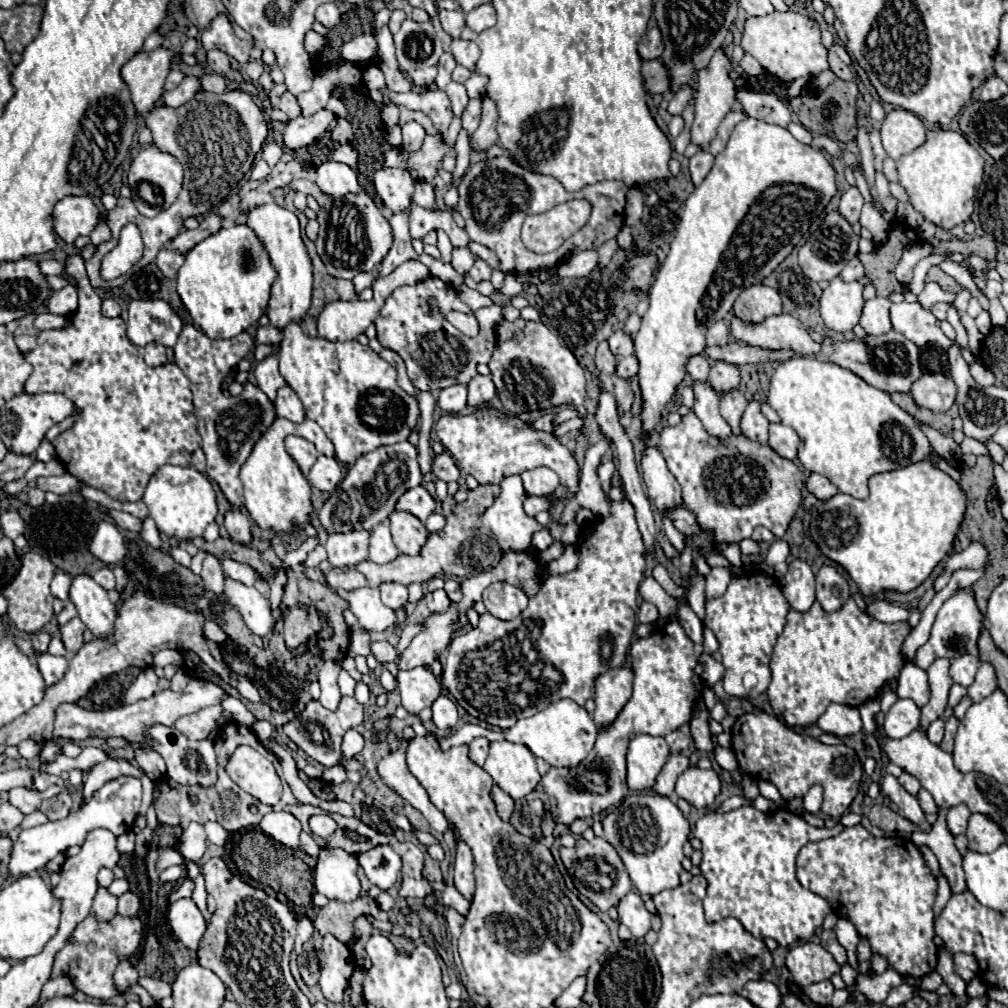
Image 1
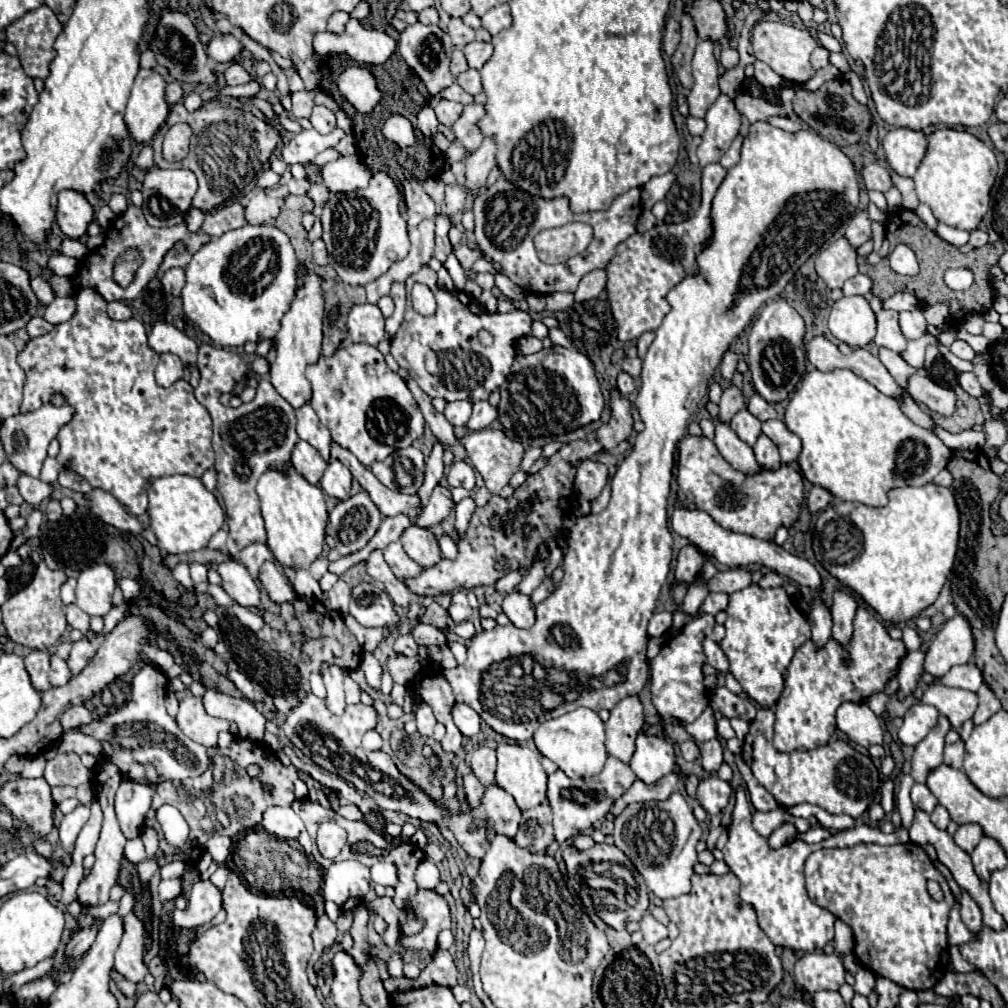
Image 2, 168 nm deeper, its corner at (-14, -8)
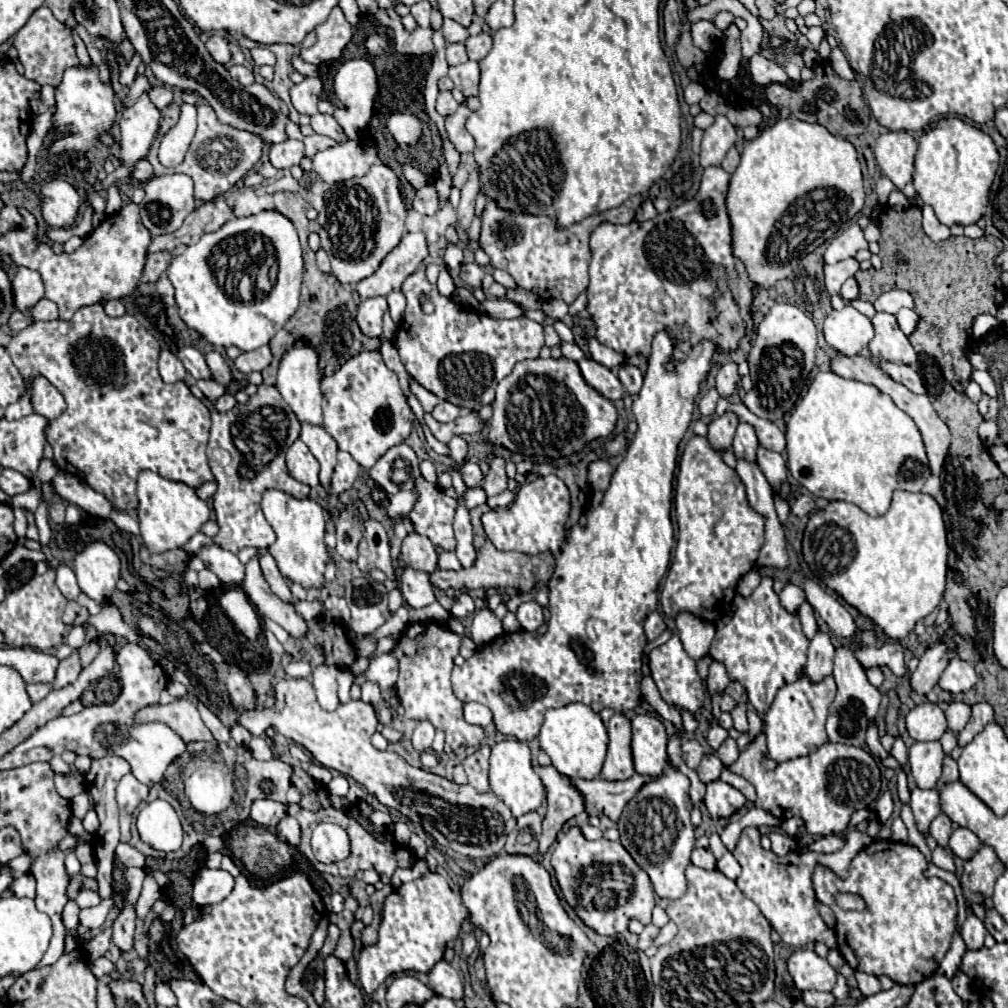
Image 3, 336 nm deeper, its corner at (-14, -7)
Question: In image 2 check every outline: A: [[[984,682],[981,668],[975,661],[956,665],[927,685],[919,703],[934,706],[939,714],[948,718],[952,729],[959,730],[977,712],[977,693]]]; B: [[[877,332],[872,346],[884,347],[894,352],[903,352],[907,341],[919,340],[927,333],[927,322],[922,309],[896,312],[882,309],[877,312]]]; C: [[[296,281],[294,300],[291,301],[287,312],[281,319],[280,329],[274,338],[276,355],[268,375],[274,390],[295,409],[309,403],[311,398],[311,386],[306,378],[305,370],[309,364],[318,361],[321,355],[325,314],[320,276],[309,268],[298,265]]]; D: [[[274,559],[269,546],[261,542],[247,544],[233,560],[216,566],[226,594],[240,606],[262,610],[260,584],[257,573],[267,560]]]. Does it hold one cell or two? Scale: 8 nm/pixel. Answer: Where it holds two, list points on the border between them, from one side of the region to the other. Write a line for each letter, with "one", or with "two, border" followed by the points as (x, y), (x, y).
A: two, border (935, 681), (956, 687), (976, 693)
B: two, border (899, 312), (899, 327), (907, 340)
C: one
D: two, border (235, 558), (247, 569), (256, 581)

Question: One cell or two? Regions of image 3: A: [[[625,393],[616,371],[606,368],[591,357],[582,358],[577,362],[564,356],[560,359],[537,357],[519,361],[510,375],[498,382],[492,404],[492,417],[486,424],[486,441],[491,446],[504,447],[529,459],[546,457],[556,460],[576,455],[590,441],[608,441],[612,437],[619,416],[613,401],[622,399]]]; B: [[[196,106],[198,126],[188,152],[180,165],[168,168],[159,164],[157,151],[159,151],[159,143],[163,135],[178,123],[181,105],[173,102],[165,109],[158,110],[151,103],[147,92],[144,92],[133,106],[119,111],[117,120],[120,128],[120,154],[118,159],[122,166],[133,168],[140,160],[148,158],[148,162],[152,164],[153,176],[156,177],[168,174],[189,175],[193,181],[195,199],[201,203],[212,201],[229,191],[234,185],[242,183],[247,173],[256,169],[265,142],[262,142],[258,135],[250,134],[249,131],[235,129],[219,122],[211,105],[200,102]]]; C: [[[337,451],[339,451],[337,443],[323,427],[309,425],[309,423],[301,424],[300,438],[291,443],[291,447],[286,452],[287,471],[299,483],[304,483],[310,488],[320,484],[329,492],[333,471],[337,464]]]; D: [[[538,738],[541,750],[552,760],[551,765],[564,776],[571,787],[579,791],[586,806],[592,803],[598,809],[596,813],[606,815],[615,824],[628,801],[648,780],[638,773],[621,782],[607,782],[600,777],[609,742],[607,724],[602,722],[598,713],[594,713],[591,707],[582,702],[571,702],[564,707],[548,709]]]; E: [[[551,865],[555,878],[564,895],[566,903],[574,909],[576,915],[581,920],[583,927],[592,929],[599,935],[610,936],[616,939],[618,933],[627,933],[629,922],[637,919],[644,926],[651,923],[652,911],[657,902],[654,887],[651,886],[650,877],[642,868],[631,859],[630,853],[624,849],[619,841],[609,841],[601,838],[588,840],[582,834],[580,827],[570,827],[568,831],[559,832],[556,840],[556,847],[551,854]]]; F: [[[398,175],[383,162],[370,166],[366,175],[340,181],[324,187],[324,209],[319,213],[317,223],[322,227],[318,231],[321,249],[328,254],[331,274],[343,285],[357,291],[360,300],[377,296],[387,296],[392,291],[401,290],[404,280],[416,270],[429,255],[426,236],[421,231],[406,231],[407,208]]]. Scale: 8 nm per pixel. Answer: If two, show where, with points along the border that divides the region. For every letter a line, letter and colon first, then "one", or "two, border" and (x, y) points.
A: two, border (577, 362), (576, 364), (581, 376), (597, 392), (612, 402)
B: two, border (161, 110), (157, 132), (149, 146), (147, 157)
C: two, border (299, 439), (307, 446), (310, 453), (317, 460), (319, 483)
D: two, border (564, 776), (577, 776), (586, 779), (599, 777)
E: one
F: two, border (406, 231), (385, 255), (379, 265), (368, 276), (359, 280), (352, 287)

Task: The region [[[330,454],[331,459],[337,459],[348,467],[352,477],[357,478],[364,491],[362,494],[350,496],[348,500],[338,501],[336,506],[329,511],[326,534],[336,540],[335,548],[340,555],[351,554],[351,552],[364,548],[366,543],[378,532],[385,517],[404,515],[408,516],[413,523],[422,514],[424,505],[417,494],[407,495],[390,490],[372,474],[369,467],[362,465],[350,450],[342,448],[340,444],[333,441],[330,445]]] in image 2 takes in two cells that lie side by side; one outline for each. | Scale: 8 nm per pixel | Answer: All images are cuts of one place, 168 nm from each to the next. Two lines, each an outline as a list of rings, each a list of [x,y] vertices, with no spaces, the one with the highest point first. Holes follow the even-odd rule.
[[[333,441],[330,445],[330,454],[331,459],[337,459],[348,467],[352,477],[357,478],[360,486],[362,486],[364,494],[370,496],[383,516],[404,515],[408,516],[413,523],[422,514],[424,505],[417,494],[407,495],[390,490],[372,474],[373,472],[369,467],[362,465],[350,450],[342,448],[340,444]]]
[[[368,494],[350,496],[329,511],[326,534],[336,540],[340,555],[351,554],[366,546],[384,518]]]

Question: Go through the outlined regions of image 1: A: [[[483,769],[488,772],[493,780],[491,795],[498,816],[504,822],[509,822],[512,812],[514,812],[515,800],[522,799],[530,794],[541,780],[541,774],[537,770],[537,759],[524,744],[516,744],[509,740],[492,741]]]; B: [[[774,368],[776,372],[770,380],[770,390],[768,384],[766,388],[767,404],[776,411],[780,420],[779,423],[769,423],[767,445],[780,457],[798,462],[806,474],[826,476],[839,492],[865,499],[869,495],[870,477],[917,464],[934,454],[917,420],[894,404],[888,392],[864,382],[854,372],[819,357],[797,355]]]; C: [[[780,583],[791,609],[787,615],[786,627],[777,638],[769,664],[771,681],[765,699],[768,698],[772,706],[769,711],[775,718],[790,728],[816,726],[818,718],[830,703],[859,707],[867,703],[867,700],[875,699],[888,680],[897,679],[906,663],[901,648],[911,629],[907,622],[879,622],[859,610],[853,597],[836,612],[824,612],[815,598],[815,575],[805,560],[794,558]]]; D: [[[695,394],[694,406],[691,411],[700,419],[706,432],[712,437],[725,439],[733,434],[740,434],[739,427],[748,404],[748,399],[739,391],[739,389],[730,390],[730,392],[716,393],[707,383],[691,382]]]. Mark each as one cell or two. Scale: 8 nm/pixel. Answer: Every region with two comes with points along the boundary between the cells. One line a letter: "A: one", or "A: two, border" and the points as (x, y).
A: two, border (493, 783), (495, 782), (514, 800)
B: two, border (779, 423), (781, 422), (789, 426), (799, 437), (796, 454), (797, 461)
C: two, border (815, 600), (806, 611), (800, 612), (790, 609)
D: two, border (719, 395), (718, 411), (734, 433)

